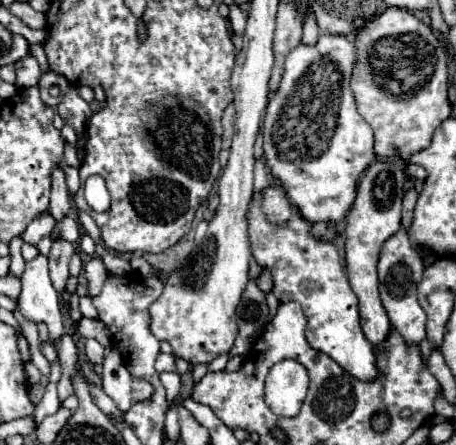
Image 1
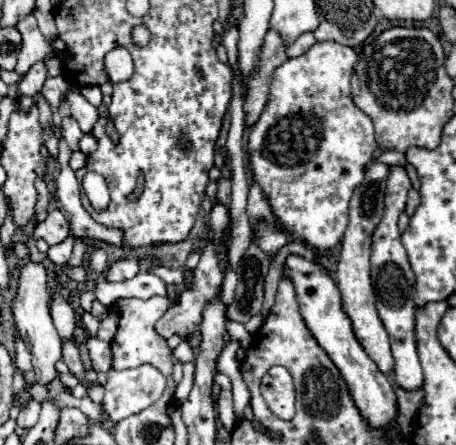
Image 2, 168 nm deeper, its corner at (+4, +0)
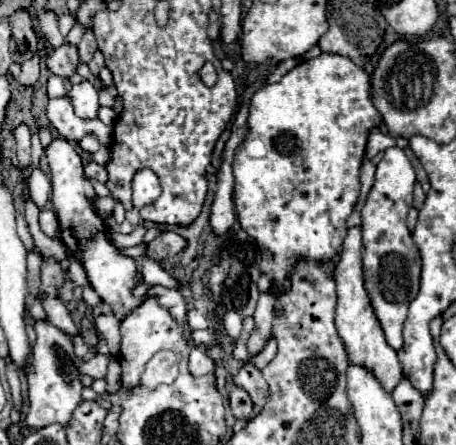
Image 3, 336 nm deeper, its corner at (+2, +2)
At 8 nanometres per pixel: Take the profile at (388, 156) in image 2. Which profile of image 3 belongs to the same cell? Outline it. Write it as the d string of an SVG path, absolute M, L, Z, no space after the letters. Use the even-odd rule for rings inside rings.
M374 129L370 133L370 139L368 139L368 145L366 145L366 157L372 159L378 151L386 151L390 147L402 147L406 149L408 147L408 141L402 139L402 137L390 137L390 135L384 135L380 129Z

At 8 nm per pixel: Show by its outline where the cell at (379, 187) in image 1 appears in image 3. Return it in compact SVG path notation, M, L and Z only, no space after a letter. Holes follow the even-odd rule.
M352 227L348 229L348 235L342 245L340 253L340 263L336 265L334 271L336 279L336 291L338 291L338 307L336 307L336 327L338 333L344 341L346 353L354 363L360 363L376 375L380 385L386 391L392 391L400 377L402 377L402 367L398 367L398 357L392 347L388 347L384 339L384 331L374 315L368 291L366 291L366 279L364 279L364 267L362 267L362 227Z

